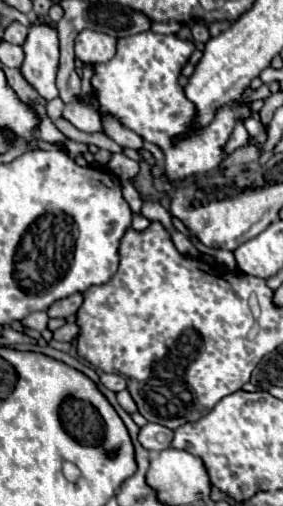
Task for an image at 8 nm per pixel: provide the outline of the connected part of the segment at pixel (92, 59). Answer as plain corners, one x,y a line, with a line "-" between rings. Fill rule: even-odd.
85,29
75,39
75,57
89,65
105,63
115,55
115,45
117,45
117,39
107,37
105,33
99,33
99,31

